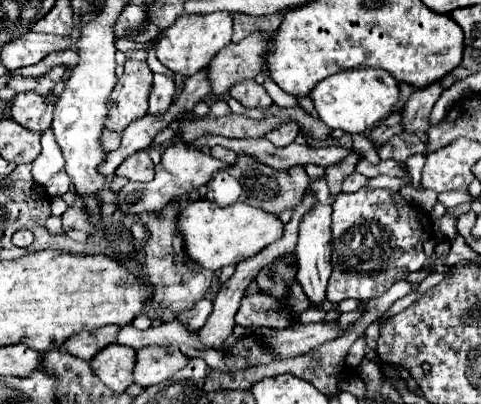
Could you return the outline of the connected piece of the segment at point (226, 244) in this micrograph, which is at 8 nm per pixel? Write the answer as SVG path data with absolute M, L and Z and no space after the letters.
M198 200L188 204L178 214L176 226L184 240L184 254L186 254L184 264L190 270L208 268L212 272L218 272L230 264L236 266L238 262L256 256L262 248L278 240L284 230L284 224L278 220L278 216L254 210L252 206L246 206L242 202L220 208L208 200Z

